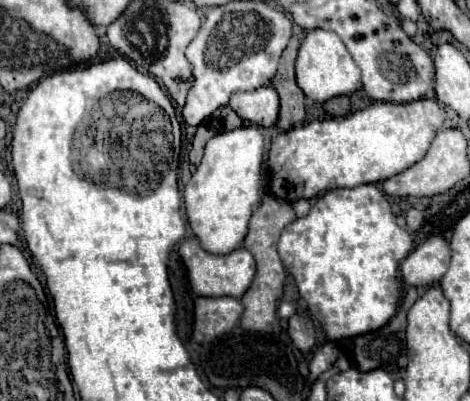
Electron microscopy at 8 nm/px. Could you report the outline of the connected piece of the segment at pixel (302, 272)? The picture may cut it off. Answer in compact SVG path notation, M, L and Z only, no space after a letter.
M358 185L354 189L334 189L316 199L310 213L286 225L278 239L278 253L284 267L296 279L300 297L308 303L308 313L324 327L324 333L336 341L376 331L392 319L400 297L398 265L412 251L412 235L396 225L396 217L378 185Z

